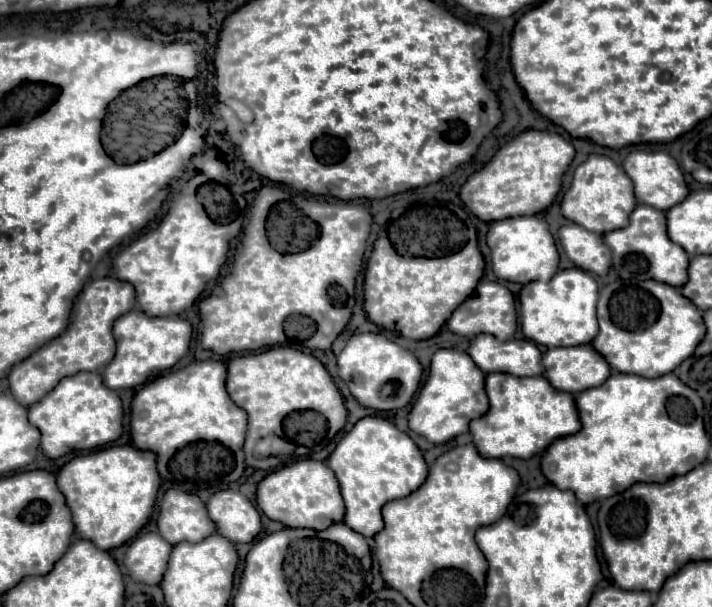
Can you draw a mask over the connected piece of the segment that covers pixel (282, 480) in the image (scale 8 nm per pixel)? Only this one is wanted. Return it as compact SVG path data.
M303 459L269 473L257 487L257 501L269 519L281 521L287 527L321 531L345 517L345 505L335 473L327 467L327 463L315 459Z

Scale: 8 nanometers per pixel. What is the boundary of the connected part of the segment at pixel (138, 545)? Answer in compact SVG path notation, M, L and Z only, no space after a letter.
M143 533L131 541L125 555L125 567L135 581L159 585L167 569L171 549L173 545L159 533Z

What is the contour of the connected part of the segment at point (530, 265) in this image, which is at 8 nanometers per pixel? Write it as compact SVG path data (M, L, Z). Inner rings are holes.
M521 215L491 223L491 229L487 233L487 245L493 257L493 271L499 279L525 285L531 281L549 281L549 277L553 277L559 269L555 239L549 231L547 221L539 215Z

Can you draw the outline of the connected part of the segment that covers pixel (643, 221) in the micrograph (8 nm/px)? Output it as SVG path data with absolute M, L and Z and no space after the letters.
M637 205L631 213L631 223L623 229L605 233L603 239L613 251L613 269L621 279L655 279L673 287L685 285L689 255L685 255L685 249L681 249L681 245L669 239L667 217L663 211L653 209L651 205Z

